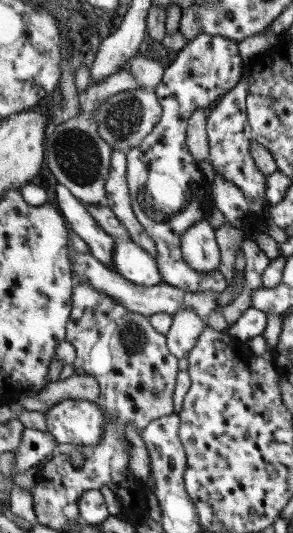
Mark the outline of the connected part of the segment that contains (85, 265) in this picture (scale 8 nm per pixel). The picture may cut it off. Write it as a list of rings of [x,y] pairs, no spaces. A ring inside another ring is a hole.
[[[69,251],[69,265],[71,268],[71,278],[76,281],[87,282],[92,290],[96,290],[98,294],[106,295],[110,300],[114,300],[118,306],[126,308],[128,312],[138,313],[140,316],[150,317],[151,314],[166,313],[176,314],[176,311],[182,309],[190,309],[200,319],[210,316],[210,312],[219,309],[216,306],[216,294],[214,292],[184,292],[176,287],[160,281],[154,286],[140,286],[132,284],[132,282],[124,280],[118,273],[106,268],[101,262],[98,262],[89,252]]]

